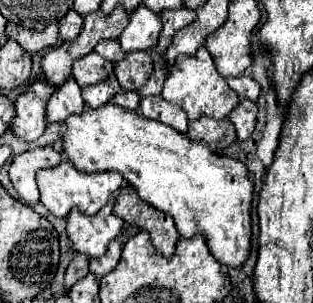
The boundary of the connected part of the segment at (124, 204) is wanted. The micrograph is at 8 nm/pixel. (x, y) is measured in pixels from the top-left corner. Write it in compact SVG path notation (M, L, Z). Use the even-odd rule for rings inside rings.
M129 185L123 187L121 193L117 195L113 213L123 219L129 225L135 225L139 229L145 229L151 237L153 247L165 255L171 257L175 253L175 245L179 241L179 233L175 229L173 217L151 207L149 203L141 201L137 191Z

